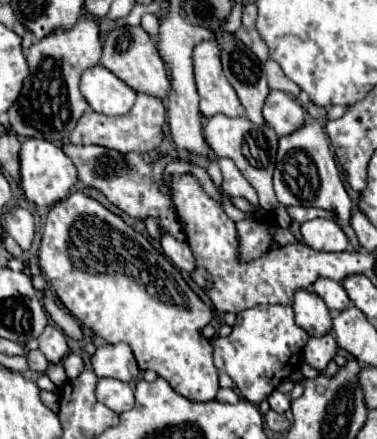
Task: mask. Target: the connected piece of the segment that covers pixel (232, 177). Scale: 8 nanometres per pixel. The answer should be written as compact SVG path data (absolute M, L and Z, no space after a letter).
M217 157L217 163L219 163L221 173L223 173L223 189L225 189L225 193L231 195L231 197L245 197L255 207L259 207L257 191L243 177L243 173L235 167L235 163L231 159L227 159L227 157Z

